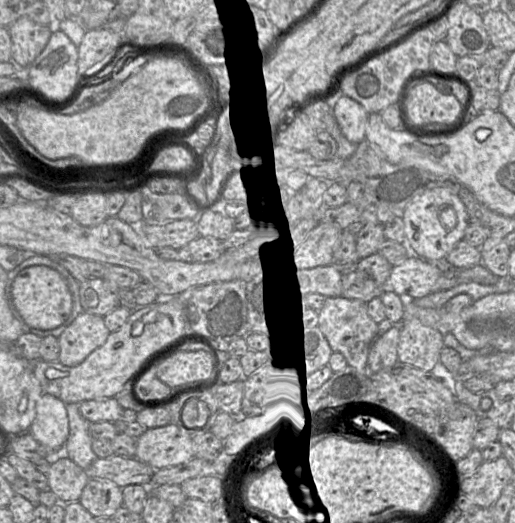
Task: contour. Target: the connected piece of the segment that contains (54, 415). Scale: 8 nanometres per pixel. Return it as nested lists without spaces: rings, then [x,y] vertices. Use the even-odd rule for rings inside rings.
[[[43,393],[37,402],[29,432],[49,449],[49,454],[62,452],[69,436],[66,404],[53,395]]]

